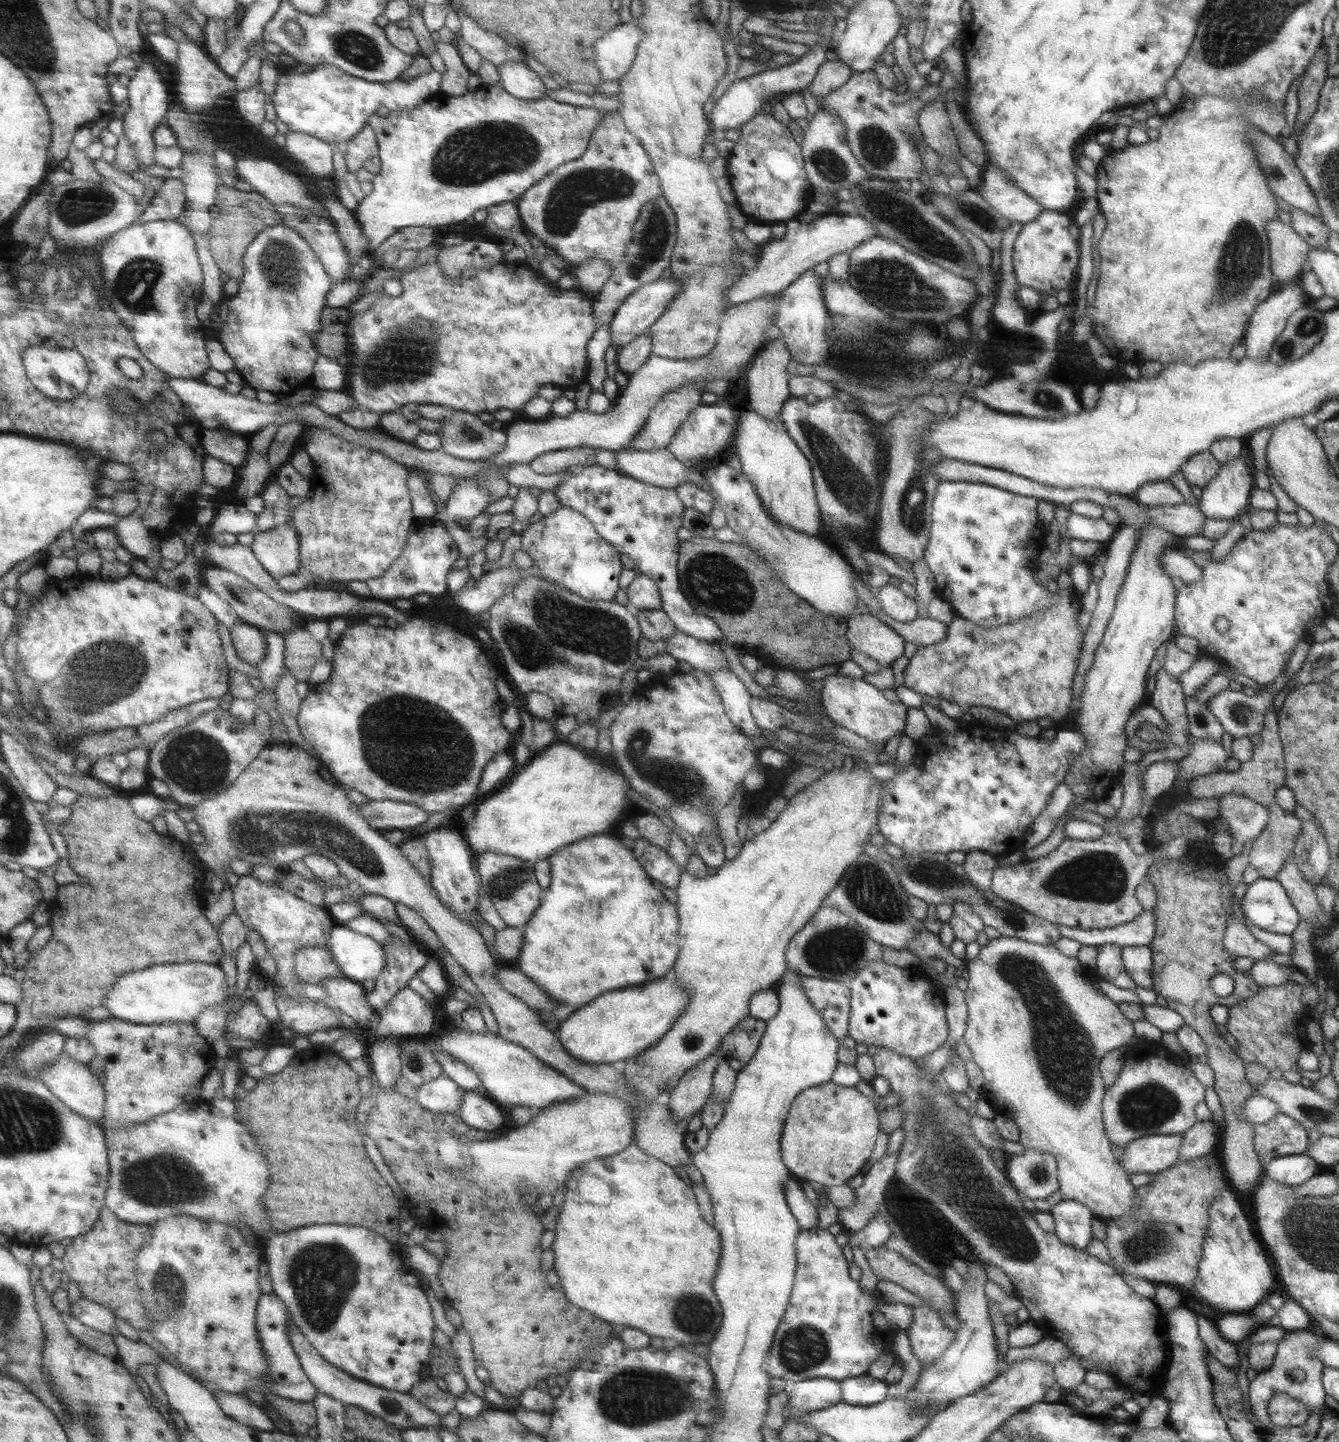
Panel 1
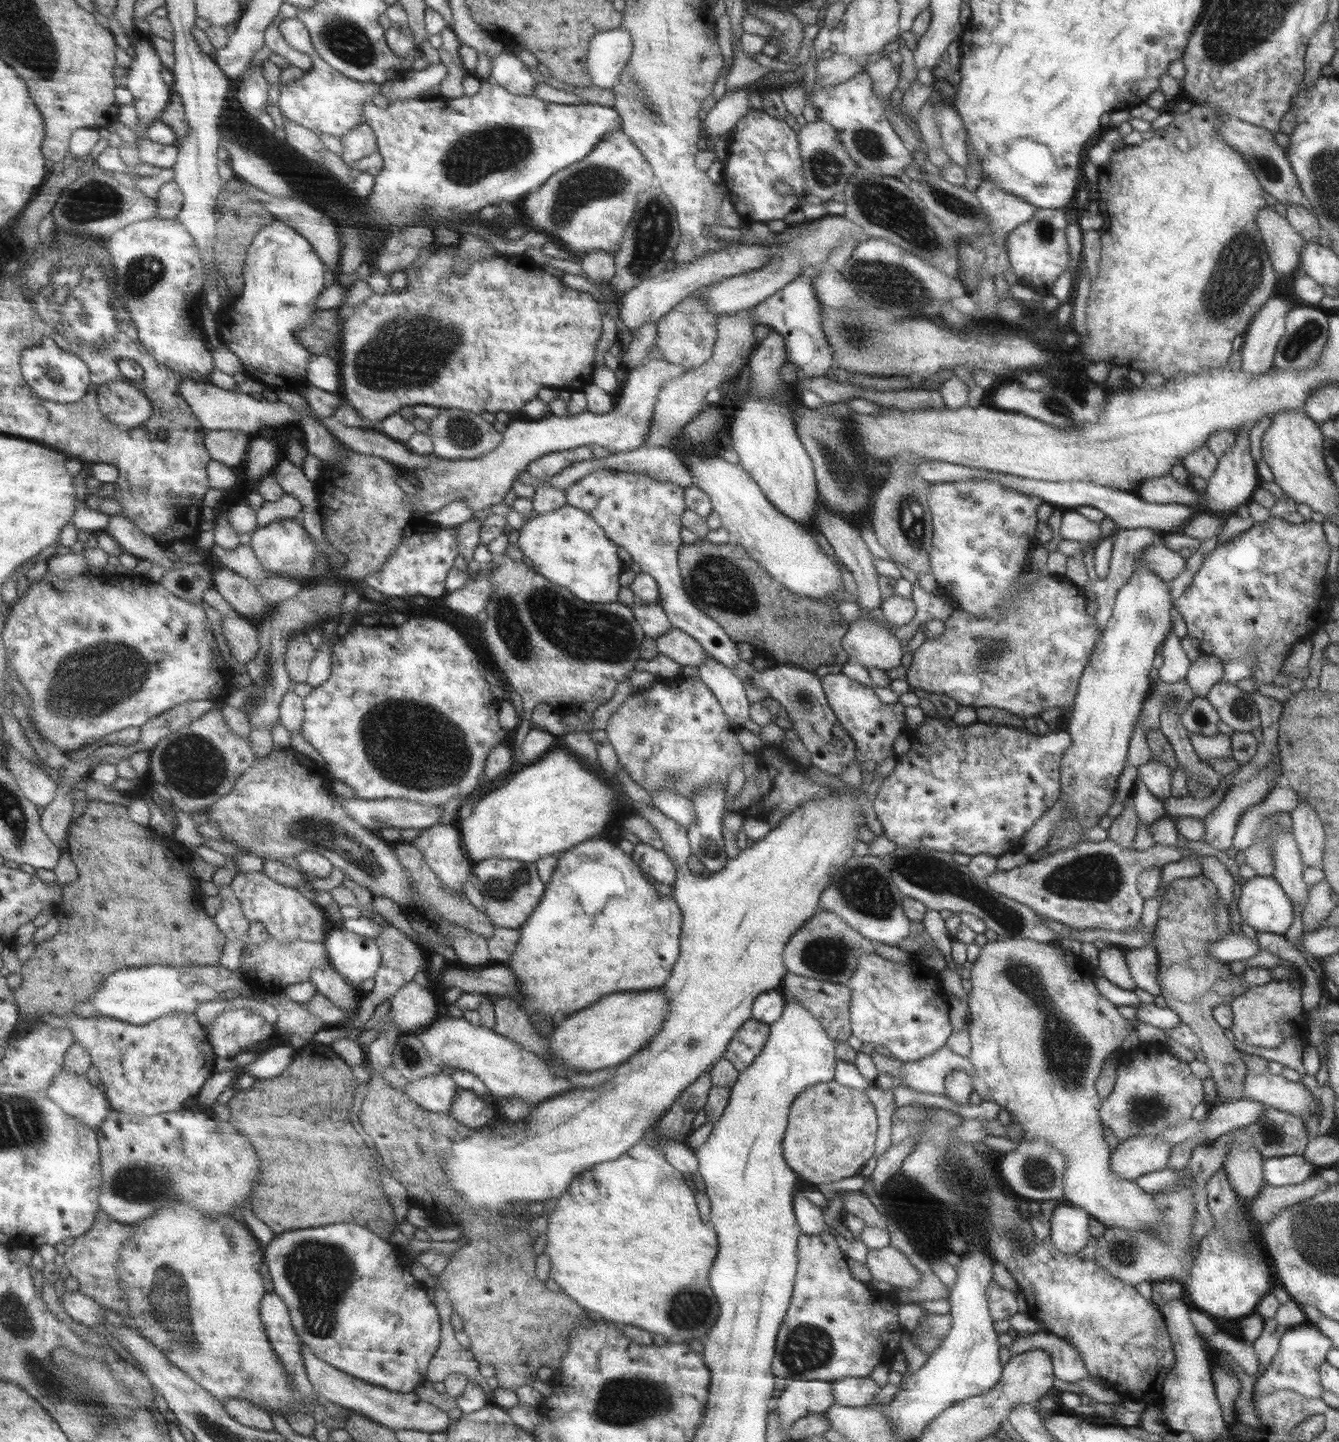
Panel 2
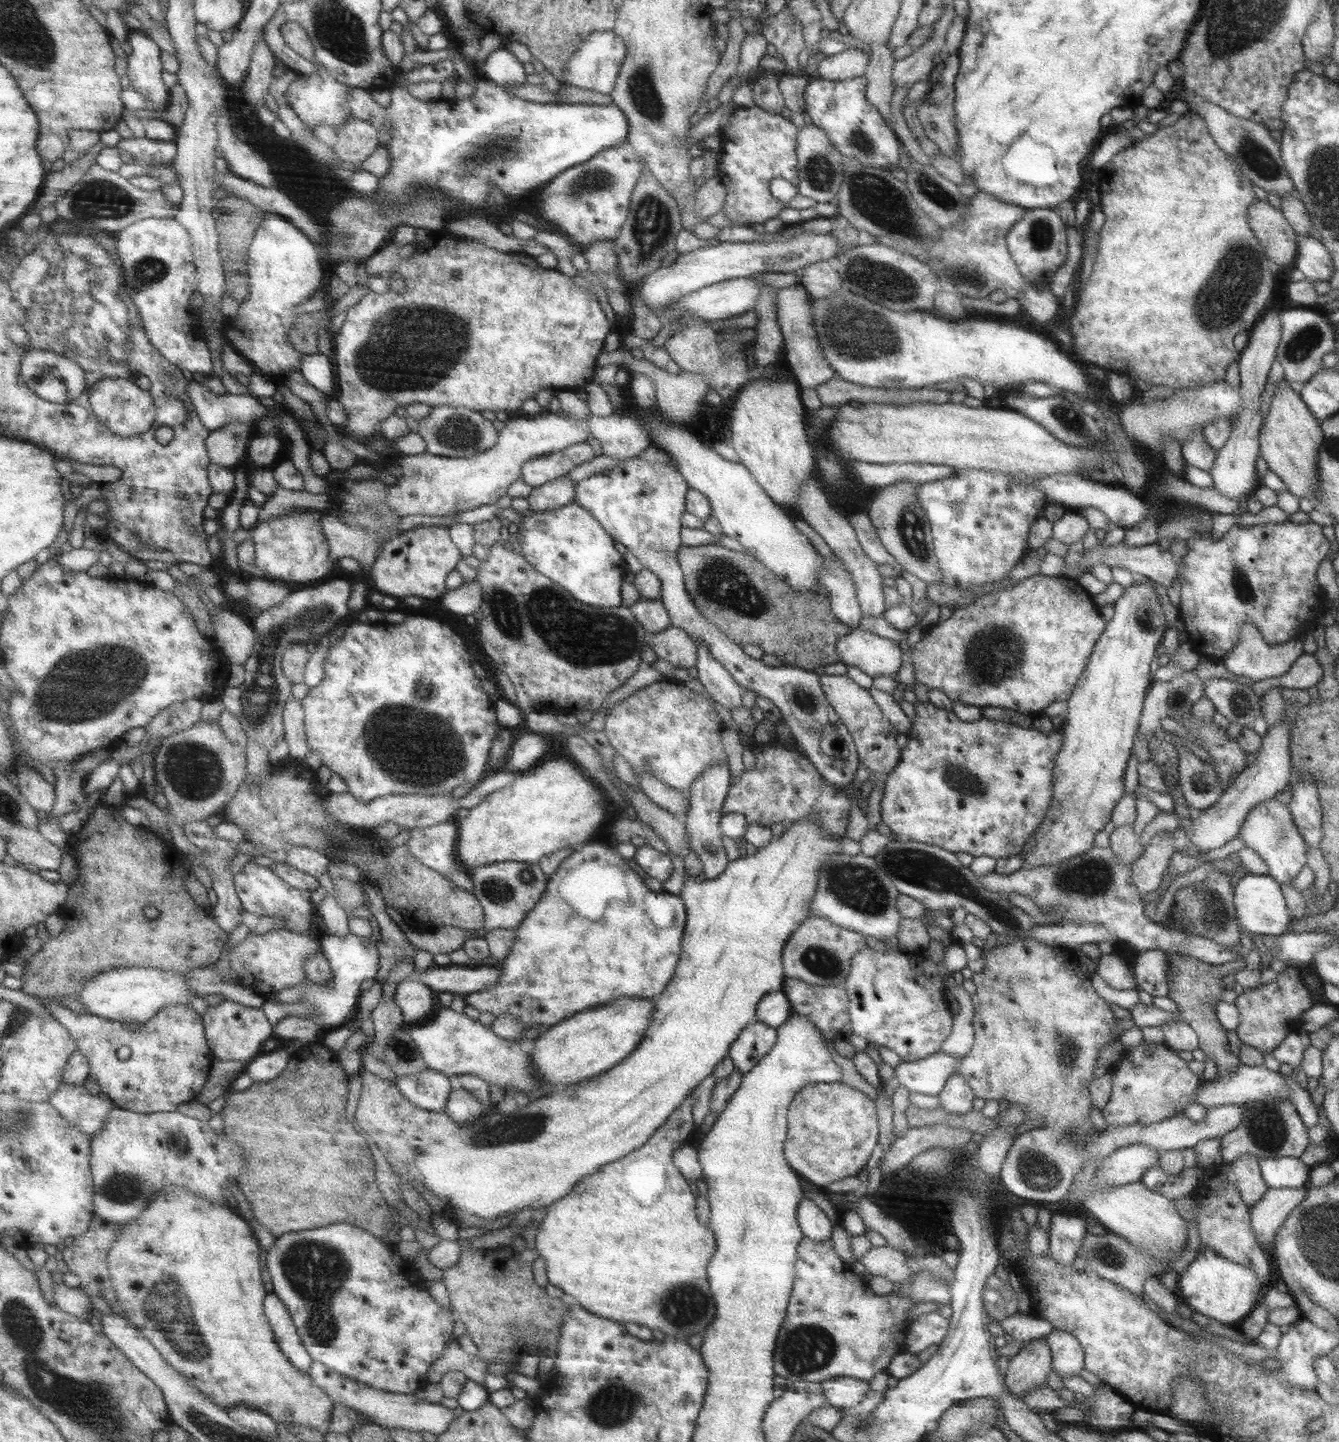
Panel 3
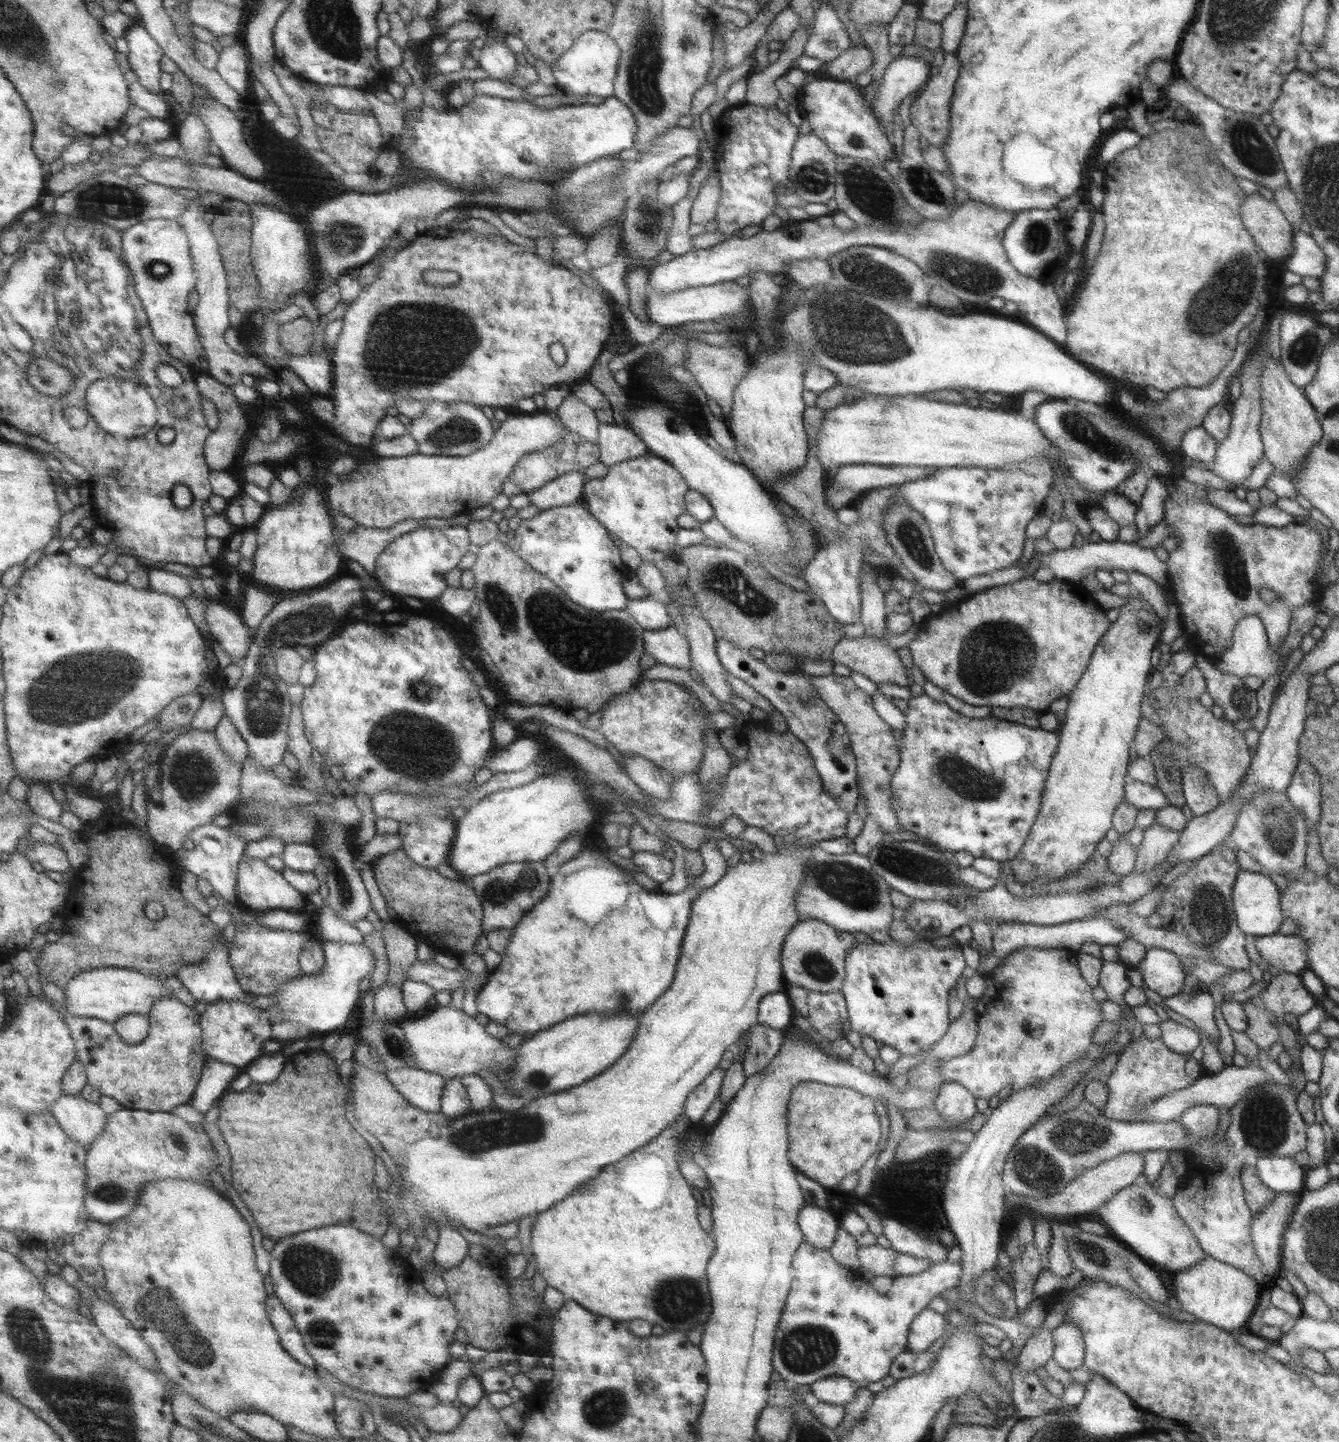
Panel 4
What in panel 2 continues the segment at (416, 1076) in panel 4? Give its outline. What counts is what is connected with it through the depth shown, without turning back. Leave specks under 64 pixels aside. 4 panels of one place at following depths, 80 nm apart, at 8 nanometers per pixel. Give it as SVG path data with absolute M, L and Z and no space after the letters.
M445 1072L440 1076L427 1076L416 1082L410 1081L407 1092L426 1110L451 1113L461 1088L450 1072Z

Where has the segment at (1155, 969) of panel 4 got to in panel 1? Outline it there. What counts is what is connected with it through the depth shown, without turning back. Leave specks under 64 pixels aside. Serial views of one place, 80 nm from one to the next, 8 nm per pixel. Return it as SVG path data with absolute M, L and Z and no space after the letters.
M1149 946L1122 947L1122 960L1126 972L1138 986L1153 988L1153 954Z

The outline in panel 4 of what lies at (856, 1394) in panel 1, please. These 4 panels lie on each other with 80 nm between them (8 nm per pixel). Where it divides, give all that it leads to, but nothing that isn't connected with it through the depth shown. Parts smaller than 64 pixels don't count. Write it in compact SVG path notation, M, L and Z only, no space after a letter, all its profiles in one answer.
M833 1375L812 1383L809 1388L816 1402L845 1407L854 1401L861 1387L848 1378Z

